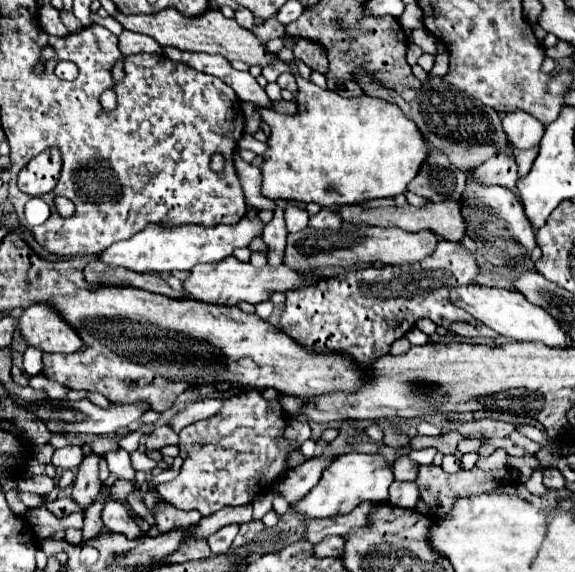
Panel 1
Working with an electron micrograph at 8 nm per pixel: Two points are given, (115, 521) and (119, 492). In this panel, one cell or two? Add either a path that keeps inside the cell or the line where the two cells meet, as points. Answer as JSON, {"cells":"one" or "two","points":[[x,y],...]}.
{"cells":"two","points":[[109,500],[114,500],[118,503],[121,503],[128,510],[128,513],[131,516],[133,516],[134,519]]}

